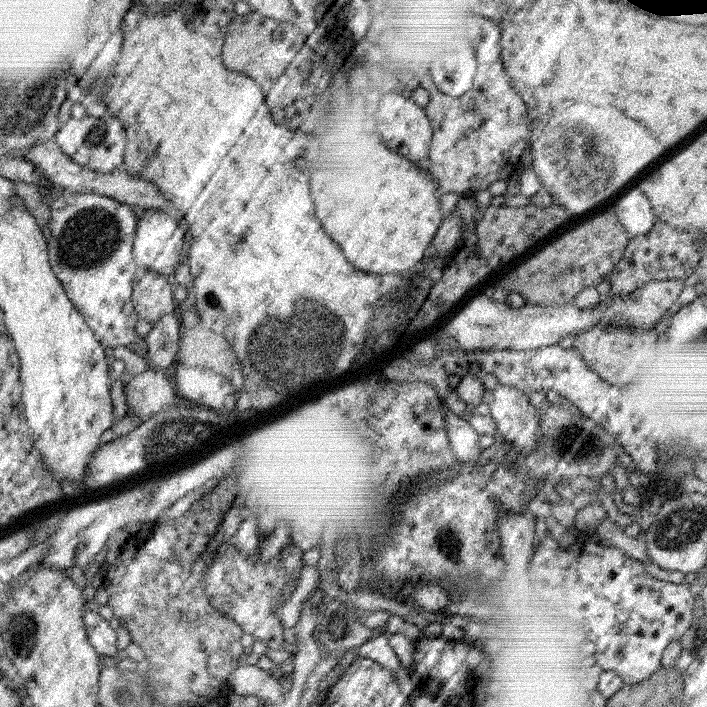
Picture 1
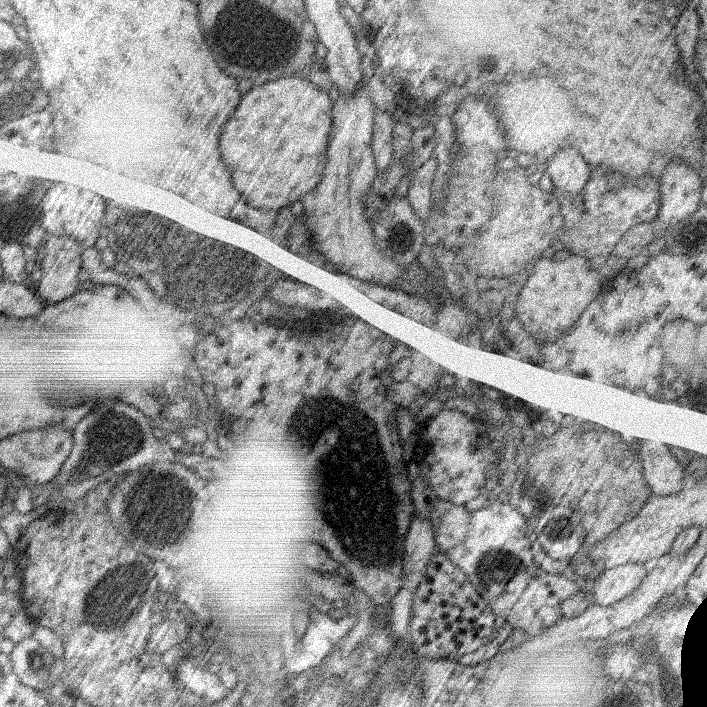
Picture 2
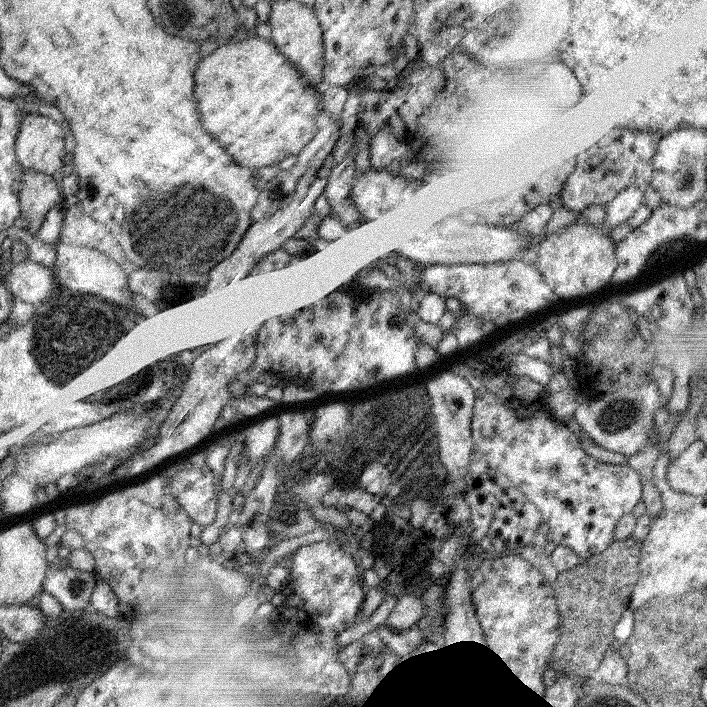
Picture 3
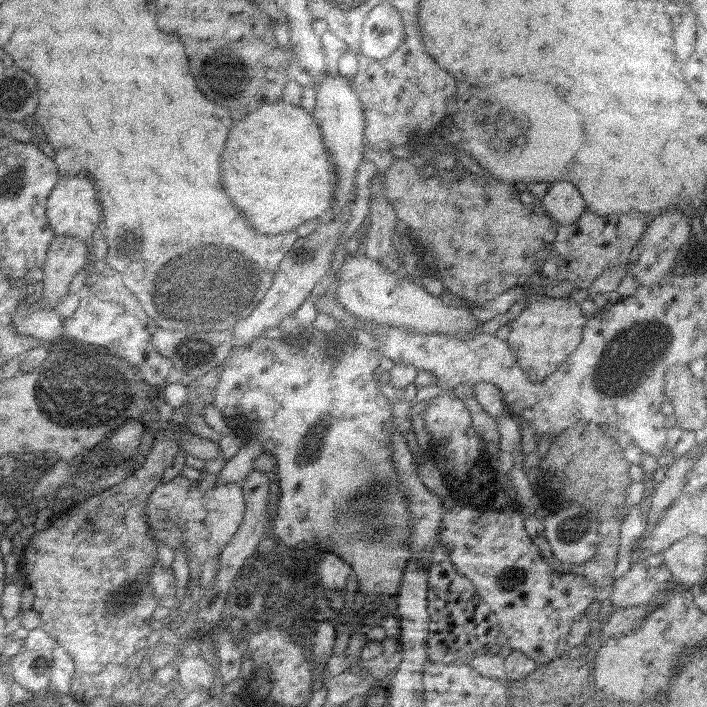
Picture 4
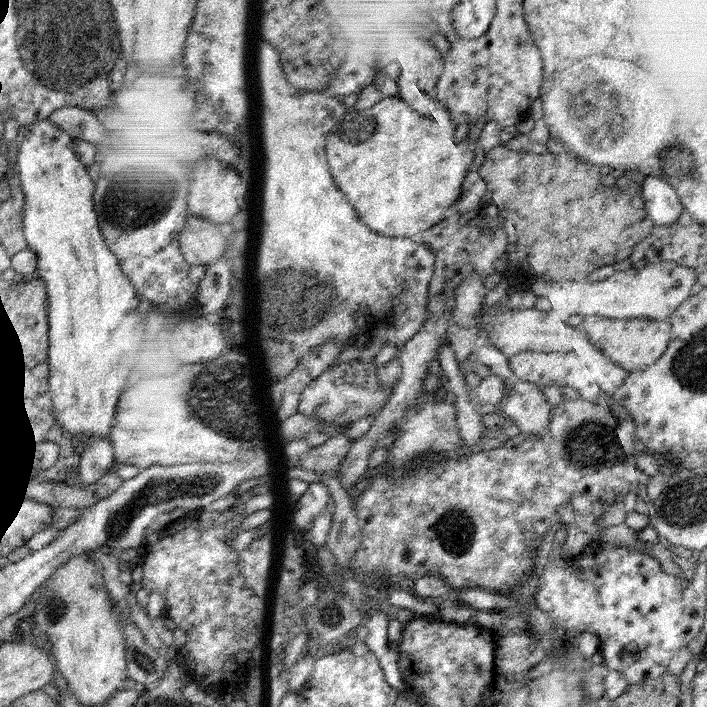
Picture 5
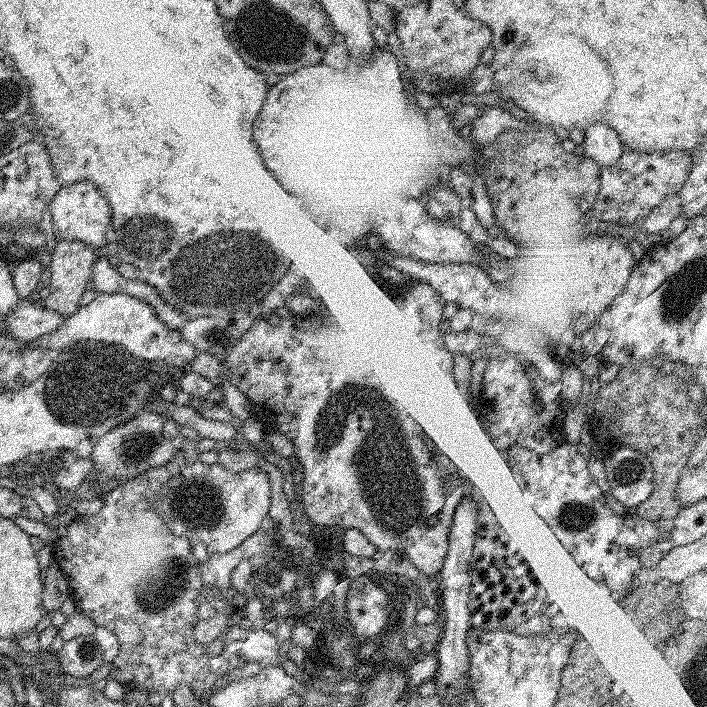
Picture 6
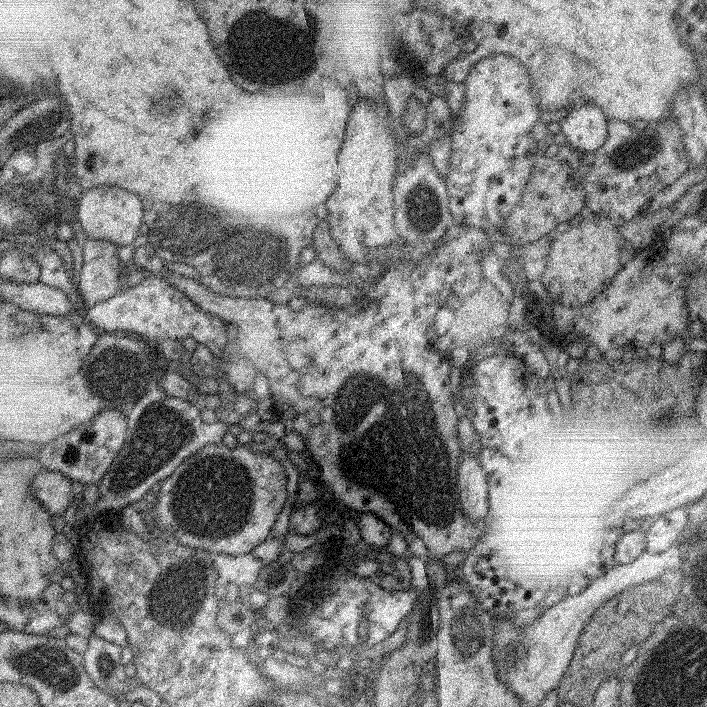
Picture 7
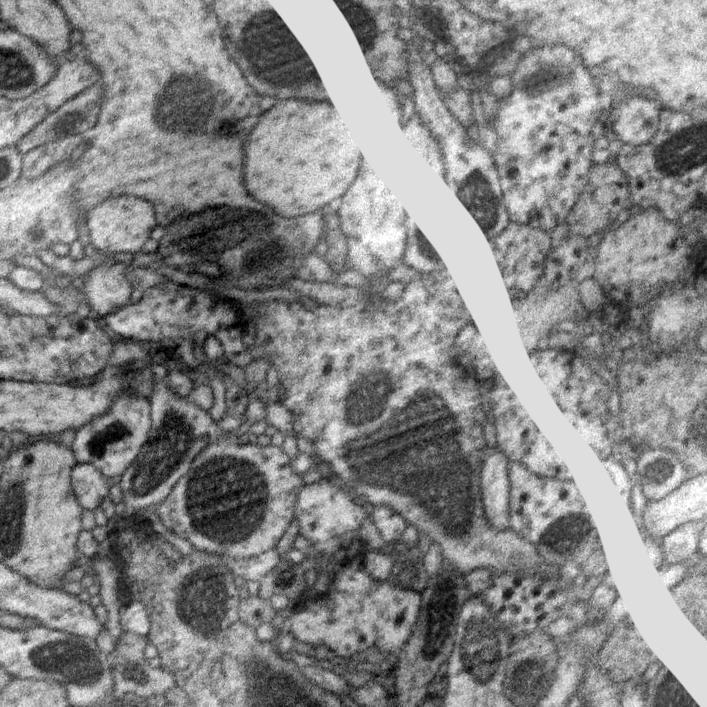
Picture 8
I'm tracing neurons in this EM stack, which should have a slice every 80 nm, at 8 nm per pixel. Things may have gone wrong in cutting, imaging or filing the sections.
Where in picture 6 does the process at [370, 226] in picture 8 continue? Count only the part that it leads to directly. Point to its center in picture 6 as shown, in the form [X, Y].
[400, 221]

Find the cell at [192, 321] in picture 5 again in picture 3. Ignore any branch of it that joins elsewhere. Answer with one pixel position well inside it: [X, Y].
[31, 283]

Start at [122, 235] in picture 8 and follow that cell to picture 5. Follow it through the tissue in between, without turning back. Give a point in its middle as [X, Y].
[218, 192]

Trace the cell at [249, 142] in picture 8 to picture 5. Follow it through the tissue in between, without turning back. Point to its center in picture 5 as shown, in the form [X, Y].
[403, 170]

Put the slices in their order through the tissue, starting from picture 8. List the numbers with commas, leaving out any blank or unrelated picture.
8, 7, 2, 6, 4, 3, 1, 5

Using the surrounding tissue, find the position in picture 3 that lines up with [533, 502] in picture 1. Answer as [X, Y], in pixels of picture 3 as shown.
[472, 373]

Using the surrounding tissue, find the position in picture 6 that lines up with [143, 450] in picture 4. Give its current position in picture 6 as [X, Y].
[163, 442]

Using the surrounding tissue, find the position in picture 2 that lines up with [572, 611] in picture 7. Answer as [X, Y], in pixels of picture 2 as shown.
[513, 658]

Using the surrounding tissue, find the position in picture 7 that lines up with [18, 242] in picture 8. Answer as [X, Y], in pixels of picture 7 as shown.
[15, 233]

